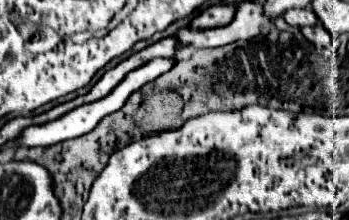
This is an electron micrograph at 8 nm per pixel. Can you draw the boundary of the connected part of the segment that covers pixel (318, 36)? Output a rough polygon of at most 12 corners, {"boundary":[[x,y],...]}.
{"boundary":[[323,24],[303,28],[305,36],[315,46],[329,48],[333,44],[331,34]]}

